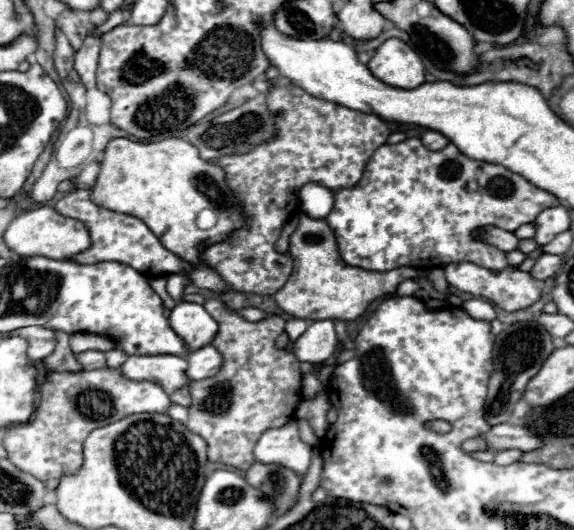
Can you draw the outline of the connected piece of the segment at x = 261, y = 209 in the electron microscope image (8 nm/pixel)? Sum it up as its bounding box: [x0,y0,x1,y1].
[202,85,390,295]

